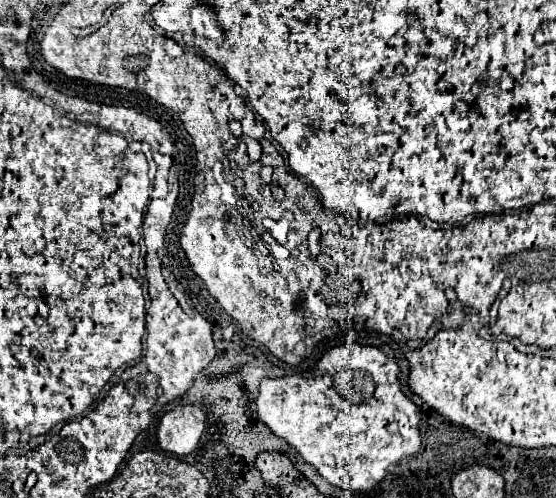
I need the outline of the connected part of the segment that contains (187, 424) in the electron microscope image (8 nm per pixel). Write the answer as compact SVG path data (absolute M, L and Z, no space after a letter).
M178 405L168 411L158 425L158 443L174 455L188 455L196 449L206 415L196 405Z

